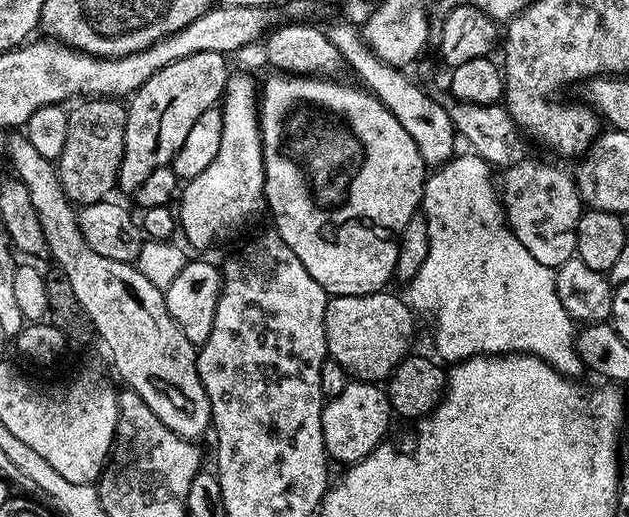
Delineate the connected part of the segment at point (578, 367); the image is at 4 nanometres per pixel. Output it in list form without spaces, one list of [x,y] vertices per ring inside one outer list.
[[[470,151],[464,153],[464,157],[456,155],[444,165],[438,166],[428,176],[427,182],[423,184],[421,212],[426,217],[429,227],[429,255],[425,255],[425,263],[421,263],[421,271],[417,271],[413,280],[406,282],[406,302],[416,314],[422,315],[424,313],[425,316],[431,317],[432,323],[435,324],[435,349],[440,353],[438,356],[444,362],[454,363],[470,357],[482,357],[497,353],[532,353],[534,357],[539,357],[545,363],[549,363],[558,373],[563,373],[572,379],[578,378],[580,376],[578,373],[584,372],[585,366],[582,359],[579,358],[579,352],[575,346],[577,325],[565,311],[565,307],[561,307],[561,299],[557,299],[555,269],[550,265],[537,263],[537,259],[533,259],[533,255],[529,255],[529,251],[525,251],[525,247],[521,247],[521,239],[517,239],[517,235],[513,235],[513,231],[507,226],[507,215],[503,212],[496,182],[495,185],[491,182],[492,166]]]

